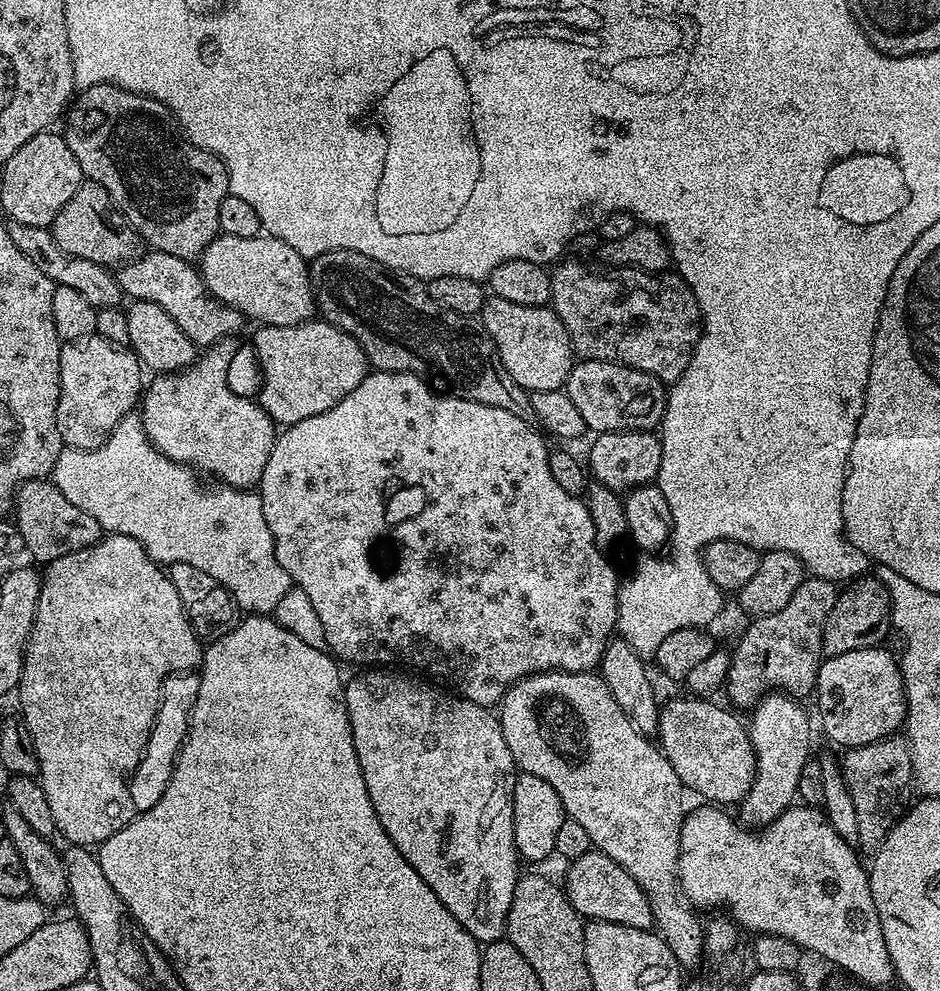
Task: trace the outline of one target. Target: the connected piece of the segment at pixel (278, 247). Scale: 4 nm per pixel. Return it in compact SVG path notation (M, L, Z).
M218 234L208 243L204 253L198 257L198 271L203 280L205 289L207 289L215 299L219 300L221 304L228 305L234 310L240 312L244 318L250 318L250 316L253 316L254 319L260 320L256 322L259 322L261 325L273 324L274 326L294 326L295 324L301 324L302 322L313 319L314 313L317 311L316 299L312 296L312 278L310 275L310 268L306 263L305 257L300 256L298 250L294 250L294 246L286 246L286 242L282 242L273 236L261 234L254 238L234 238L233 236Z

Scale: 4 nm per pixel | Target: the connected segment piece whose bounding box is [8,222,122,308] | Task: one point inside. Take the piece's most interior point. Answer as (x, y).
(101, 289)

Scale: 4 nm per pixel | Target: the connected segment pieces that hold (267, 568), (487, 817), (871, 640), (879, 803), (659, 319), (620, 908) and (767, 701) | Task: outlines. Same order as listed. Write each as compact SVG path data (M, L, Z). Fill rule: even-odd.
M129 414L124 416L122 422L118 422L118 426L114 426L114 430L108 435L107 442L102 446L97 448L69 448L65 446L58 454L58 462L52 468L50 479L52 483L58 486L58 490L62 490L62 494L68 501L74 502L74 506L78 506L78 510L86 510L86 514L90 514L90 518L94 518L94 522L98 522L98 526L105 533L134 538L144 547L146 554L155 564L171 566L178 562L187 562L188 565L195 566L198 570L203 570L205 574L210 574L210 578L214 578L214 582L218 582L231 594L232 601L235 602L237 609L243 610L245 613L275 613L276 608L282 602L283 596L294 587L292 580L286 574L286 570L282 570L282 566L276 560L274 538L270 534L270 526L266 526L266 514L262 514L262 498L259 491L246 488L232 488L228 484L219 482L209 483L209 488L204 484L200 484L201 477L193 469L186 467L184 464L174 463L173 460L166 458L155 448L146 434L144 423L140 421L139 415Z
M380 670L384 672L364 672L361 676L350 679L344 685L344 701L348 707L348 717L352 723L352 737L354 738L354 750L358 754L358 762L362 770L362 778L366 782L366 790L370 794L370 802L374 806L374 814L378 814L378 822L382 822L382 830L386 830L386 834L390 834L390 842L394 842L394 846L398 846L398 850L402 854L402 858L406 858L406 862L410 862L410 866L414 866L414 870L418 874L418 878L422 878L422 882L426 882L426 886L430 886L430 890L434 890L434 894L438 894L438 902L442 902L442 906L446 906L446 910L450 910L450 914L454 914L454 918L458 918L458 922L462 927L470 933L470 935L481 945L492 944L501 939L505 935L506 925L508 922L508 911L512 905L514 898L514 890L516 882L522 875L522 861L516 851L516 843L514 842L514 818L512 817L512 791L514 790L514 782L518 775L518 769L514 758L510 754L510 746L506 746L506 738L502 738L502 726L500 725L500 717L491 707L475 704L469 700L465 700L463 696L452 690L445 690L443 687L437 686L435 683L429 682L427 679L421 678L419 675L407 676L407 671L396 670L400 672L388 672L392 670Z
M865 574L845 588L837 595L834 610L824 619L824 651L828 656L883 645L892 628L892 599L881 580Z
M897 734L878 742L870 742L866 746L849 748L843 755L842 771L846 786L850 790L854 810L858 810L858 852L861 857L871 858L878 854L878 850L882 850L882 842L886 842L890 830L908 811L914 800L908 742L903 735Z
M567 260L557 263L551 269L550 304L566 326L568 337L572 340L573 353L580 360L613 360L615 364L624 364L628 368L637 368L646 374L657 376L662 382L676 381L686 370L702 331L700 307L692 289L680 279L679 275L664 274L657 279L661 280L653 288L636 288L616 300L614 281L607 280L596 272L587 272L576 260Z
M589 850L583 852L567 865L568 884L566 891L568 901L582 918L588 920L605 920L622 926L634 926L638 930L649 930L653 927L652 907L647 894L640 889L638 882L606 854Z
M774 692L758 701L751 709L752 724L747 725L748 737L756 755L756 777L743 800L739 801L741 825L756 830L774 822L797 799L798 778L802 778L802 766L810 759L812 748L812 724L808 712L797 697Z

